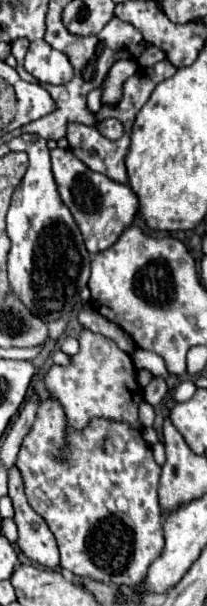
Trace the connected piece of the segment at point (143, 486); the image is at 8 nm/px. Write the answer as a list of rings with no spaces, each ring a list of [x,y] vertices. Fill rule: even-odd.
[[[48,397],[46,401],[40,403],[38,407],[38,415],[36,421],[30,429],[30,433],[24,437],[22,445],[20,445],[20,453],[18,453],[18,461],[16,461],[22,477],[24,477],[24,487],[26,487],[26,497],[30,507],[48,523],[50,531],[54,533],[58,547],[60,547],[60,567],[68,569],[74,575],[80,577],[92,577],[100,583],[114,583],[114,585],[128,585],[134,587],[142,581],[142,577],[146,575],[148,565],[162,553],[162,525],[160,525],[160,503],[158,503],[158,481],[160,481],[160,473],[162,467],[154,461],[152,457],[152,449],[146,445],[146,441],[142,439],[140,429],[134,429],[132,425],[128,425],[126,421],[110,421],[110,419],[102,419],[102,417],[94,417],[84,429],[74,429],[68,425],[64,407],[60,405],[60,401],[56,397]],[[66,451],[66,459],[60,459],[60,453]]]

